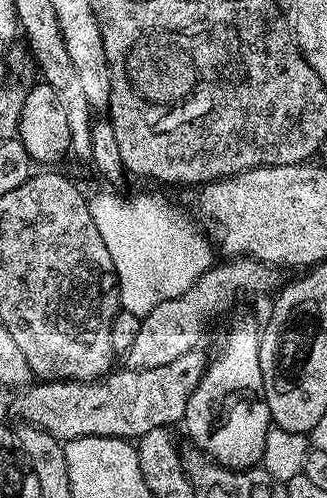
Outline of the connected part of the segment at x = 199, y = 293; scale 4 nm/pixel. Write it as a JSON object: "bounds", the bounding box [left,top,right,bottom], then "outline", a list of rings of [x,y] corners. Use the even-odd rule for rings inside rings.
{"bounds":[123,258,277,371],"outline":[[[225,258],[214,263],[179,298],[161,302],[151,314],[141,317],[139,335],[131,350],[123,354],[124,367],[132,371],[155,370],[155,366],[167,366],[179,358],[196,353],[216,316],[229,312],[244,296],[261,296],[269,292],[277,276],[272,267],[248,258]]]}

